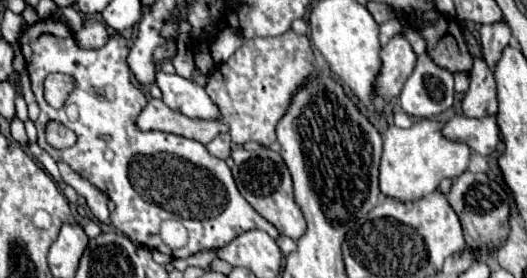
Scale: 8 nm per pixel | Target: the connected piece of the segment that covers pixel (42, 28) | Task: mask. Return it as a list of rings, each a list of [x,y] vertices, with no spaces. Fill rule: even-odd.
[[[53,17],[25,27],[19,41],[33,83],[33,93],[41,109],[39,119],[35,121],[39,147],[57,163],[63,161],[71,165],[73,171],[115,203],[115,211],[111,213],[115,229],[131,237],[131,241],[149,245],[151,249],[171,257],[189,257],[199,251],[221,249],[233,237],[249,229],[263,229],[271,237],[279,237],[279,231],[237,191],[227,163],[211,157],[203,143],[161,131],[141,131],[137,127],[135,121],[147,105],[147,97],[131,83],[131,73],[125,61],[129,47],[123,37],[111,35],[103,49],[85,51],[75,45],[69,27],[59,17]],[[57,71],[71,75],[77,81],[75,91],[61,109],[53,109],[43,99],[43,81],[49,73]],[[47,119],[61,121],[75,131],[77,143],[63,151],[51,149],[43,137]],[[165,219],[177,219],[185,225],[189,233],[185,247],[169,249],[163,243],[159,229]]]

